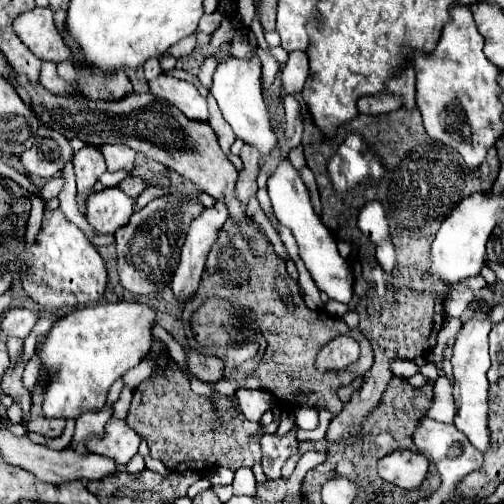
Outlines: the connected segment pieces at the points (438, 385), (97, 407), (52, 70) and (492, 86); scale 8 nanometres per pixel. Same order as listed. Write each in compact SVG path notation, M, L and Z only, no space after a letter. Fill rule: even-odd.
M443 375L437 377L433 385L435 385L435 401L431 409L427 411L427 417L441 423L453 423L453 415L455 415L455 405L453 405L453 395L451 395L453 385Z
M97 303L61 317L47 333L39 357L43 371L51 371L45 383L45 417L79 417L85 411L101 411L109 387L133 369L151 351L155 311L143 303Z
M43 63L43 65L41 65L39 81L41 81L41 85L43 85L45 89L49 89L51 93L57 93L57 95L73 95L73 93L77 93L77 91L75 91L75 85L73 85L71 81L59 79L57 65L55 65L55 63Z
M465 5L451 7L451 21L443 27L437 49L431 55L415 53L413 65L417 77L415 99L429 137L457 149L469 167L479 167L487 149L503 133L503 105L499 103L499 69L483 55L483 37ZM433 89L437 89L437 95L431 95ZM465 127L469 129L467 135L463 135Z

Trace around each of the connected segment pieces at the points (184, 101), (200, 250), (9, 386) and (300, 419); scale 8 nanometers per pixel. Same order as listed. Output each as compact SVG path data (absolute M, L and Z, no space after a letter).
M161 73L159 77L149 81L149 91L153 95L165 99L167 103L175 105L189 119L199 119L199 121L209 119L205 97L201 97L197 87L187 83L187 81L181 81L181 79L175 79L175 77Z
M221 197L213 209L205 209L197 219L191 221L187 239L185 239L185 243L183 243L183 247L181 247L181 261L179 261L179 267L177 267L177 271L175 271L175 275L173 275L173 281L171 281L171 289L173 289L175 299L187 303L189 299L195 297L195 293L197 293L197 289L199 289L201 275L203 275L203 267L205 267L207 253L209 253L211 245L215 243L217 233L219 233L219 229L223 227L223 223L225 223L228 217L228 207L224 197Z
M19 363L19 365L11 365L11 369L7 369L5 377L3 377L3 391L7 395L11 395L15 401L19 401L21 409L23 409L23 421L29 419L29 391L23 389L23 383L21 383L21 375L23 375L23 367L25 363Z
M299 405L293 409L293 415L295 415L295 425L301 427L301 429L315 429L317 427L317 409L313 407L305 407L305 405Z

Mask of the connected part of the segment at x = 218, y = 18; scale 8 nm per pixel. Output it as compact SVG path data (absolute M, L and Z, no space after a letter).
M215 11L212 14L204 14L198 24L198 30L211 35L220 26L223 16Z

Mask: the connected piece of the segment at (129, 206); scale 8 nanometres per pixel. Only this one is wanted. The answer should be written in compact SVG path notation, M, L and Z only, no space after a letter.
M107 187L91 193L85 201L85 219L97 233L115 233L129 223L133 211L133 199L119 187Z

